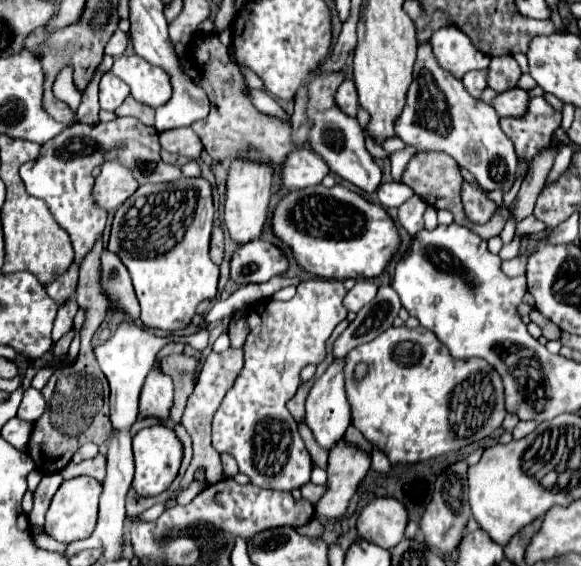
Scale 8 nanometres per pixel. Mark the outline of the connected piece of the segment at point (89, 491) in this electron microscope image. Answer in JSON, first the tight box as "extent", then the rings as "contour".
{"extent":[44,476,102,542],"contour":[[[78,476],[72,480],[62,482],[58,492],[52,498],[52,504],[46,512],[46,524],[44,530],[48,536],[52,536],[58,542],[74,542],[84,540],[92,534],[96,520],[98,520],[98,498],[102,494],[102,484],[90,476]]]}

